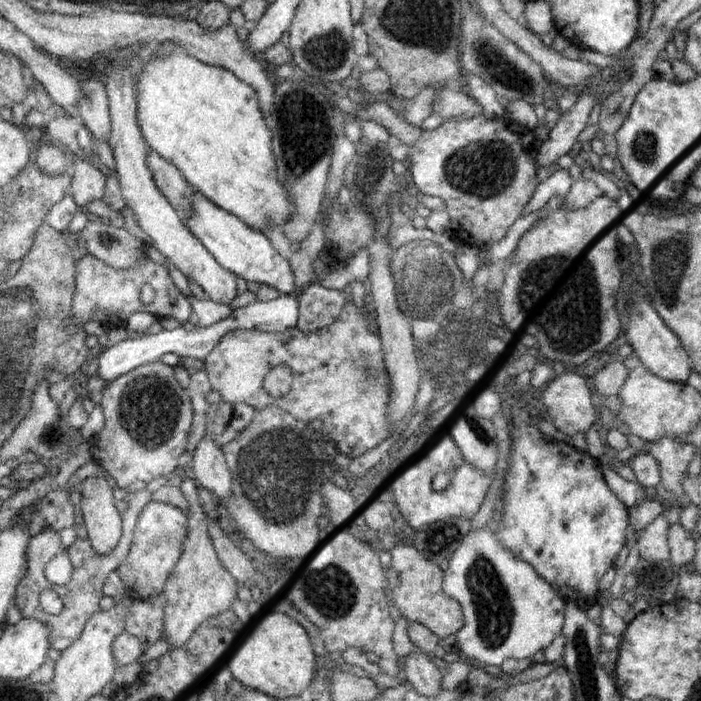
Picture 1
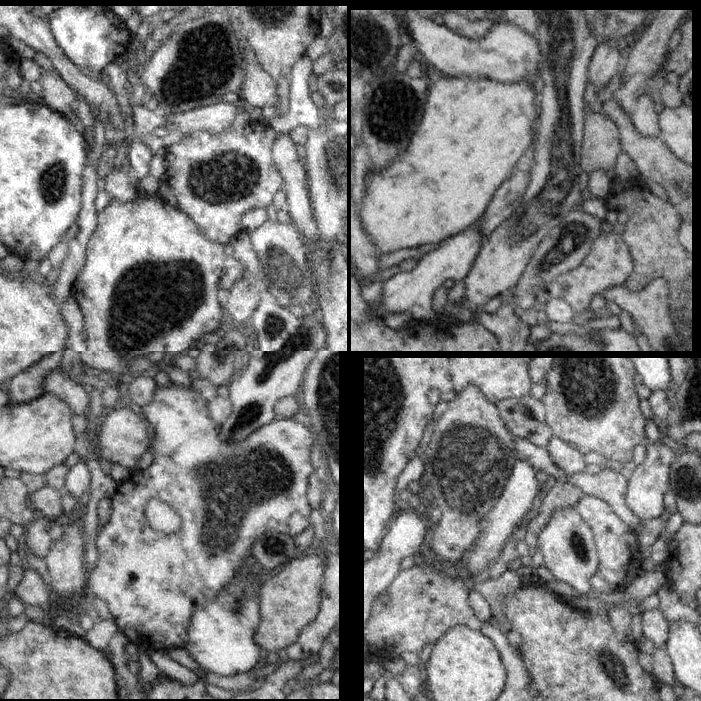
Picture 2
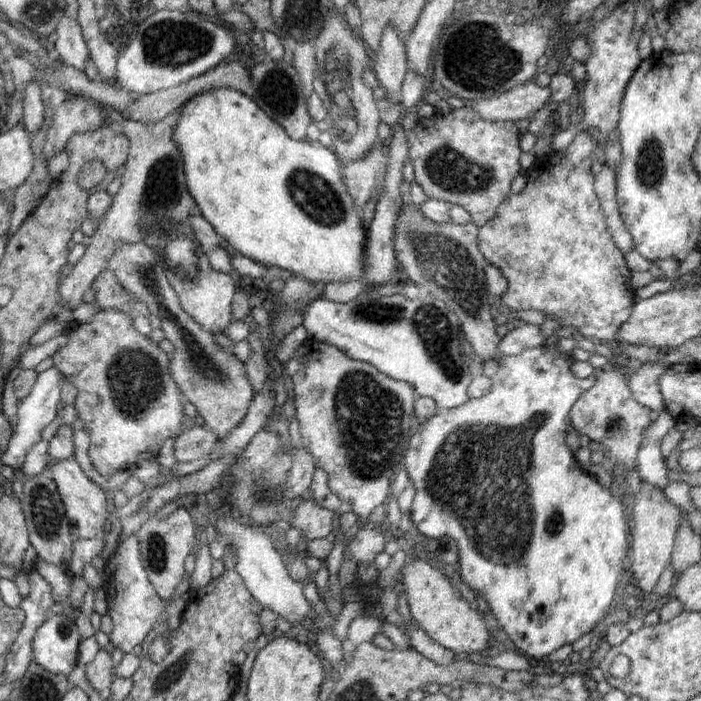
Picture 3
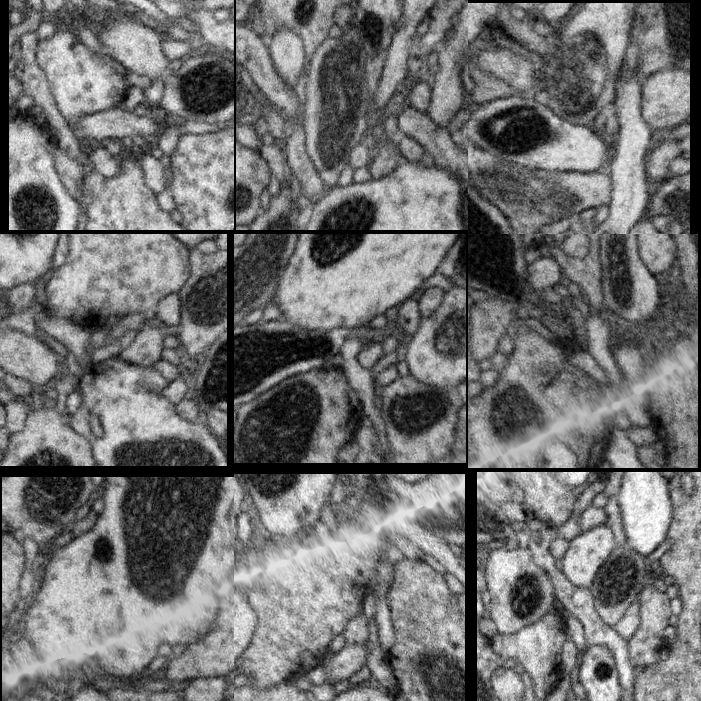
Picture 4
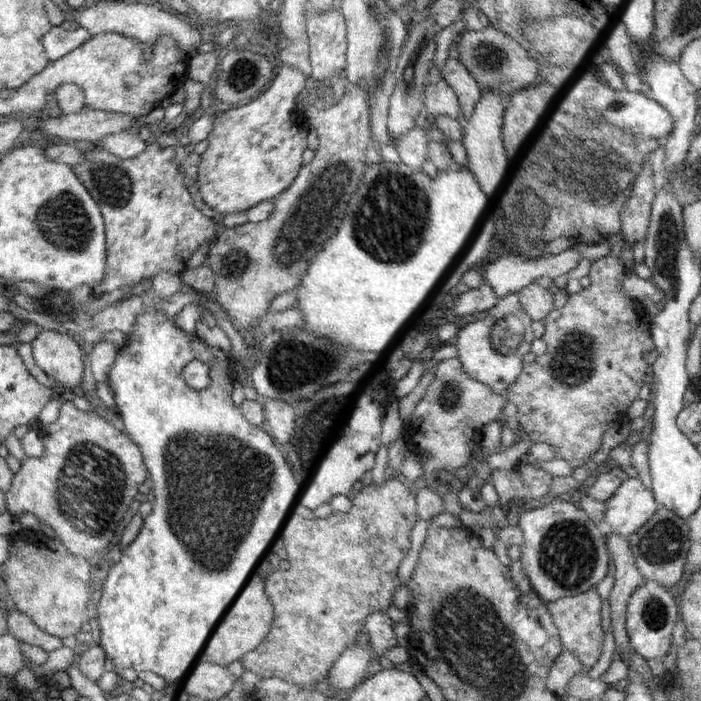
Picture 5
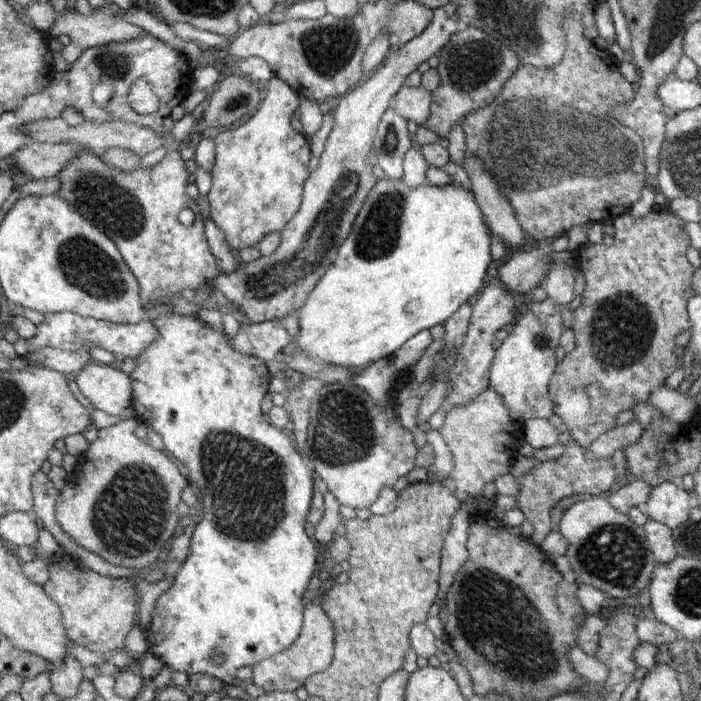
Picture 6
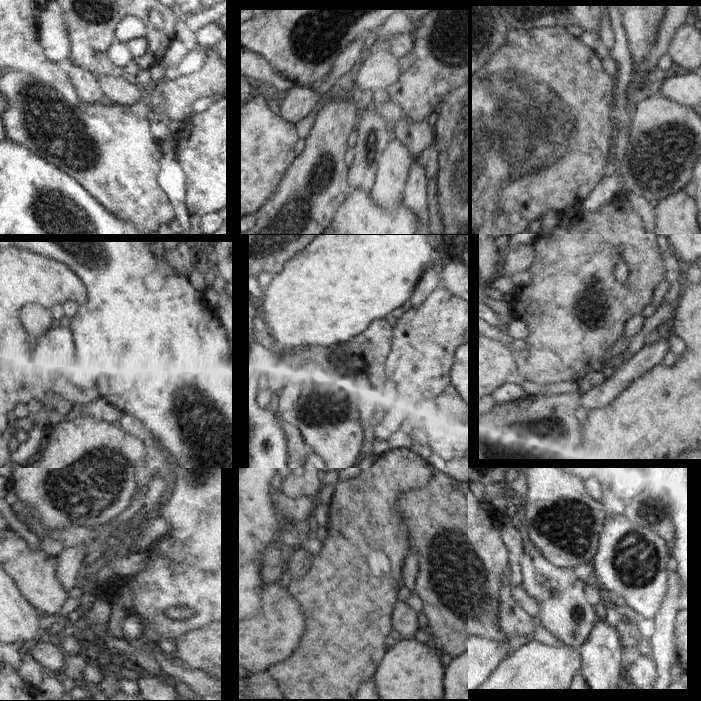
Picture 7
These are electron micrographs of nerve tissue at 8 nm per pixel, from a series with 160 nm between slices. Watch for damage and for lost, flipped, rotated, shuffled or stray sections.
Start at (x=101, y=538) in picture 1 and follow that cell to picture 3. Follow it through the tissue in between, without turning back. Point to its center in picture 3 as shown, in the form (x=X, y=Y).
(x=84, y=502)

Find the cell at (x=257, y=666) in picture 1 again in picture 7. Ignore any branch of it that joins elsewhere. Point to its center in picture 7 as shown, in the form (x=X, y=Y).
(x=412, y=683)

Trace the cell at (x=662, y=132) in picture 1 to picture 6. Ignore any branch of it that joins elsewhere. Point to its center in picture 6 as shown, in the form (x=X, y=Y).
(x=242, y=591)

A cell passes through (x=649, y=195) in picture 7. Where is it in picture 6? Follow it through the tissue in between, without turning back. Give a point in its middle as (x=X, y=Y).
(x=700, y=145)

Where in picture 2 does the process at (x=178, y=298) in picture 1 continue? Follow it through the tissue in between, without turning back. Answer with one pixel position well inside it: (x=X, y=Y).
(x=610, y=264)

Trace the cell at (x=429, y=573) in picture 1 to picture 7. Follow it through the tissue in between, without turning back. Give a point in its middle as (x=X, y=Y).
(x=245, y=647)

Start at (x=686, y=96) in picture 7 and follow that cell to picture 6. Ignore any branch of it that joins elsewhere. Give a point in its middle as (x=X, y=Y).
(x=680, y=95)

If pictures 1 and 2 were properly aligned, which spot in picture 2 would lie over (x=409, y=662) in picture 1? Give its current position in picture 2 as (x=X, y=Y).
(x=317, y=665)

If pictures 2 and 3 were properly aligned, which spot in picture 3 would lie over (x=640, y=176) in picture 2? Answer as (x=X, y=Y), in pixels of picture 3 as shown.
(x=50, y=193)

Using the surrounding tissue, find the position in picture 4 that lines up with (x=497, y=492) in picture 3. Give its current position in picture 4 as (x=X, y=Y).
(x=162, y=531)

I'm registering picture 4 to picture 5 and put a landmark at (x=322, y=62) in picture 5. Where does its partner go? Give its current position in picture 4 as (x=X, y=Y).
(x=283, y=94)

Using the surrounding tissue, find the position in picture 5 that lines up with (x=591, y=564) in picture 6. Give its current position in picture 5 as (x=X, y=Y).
(x=552, y=567)

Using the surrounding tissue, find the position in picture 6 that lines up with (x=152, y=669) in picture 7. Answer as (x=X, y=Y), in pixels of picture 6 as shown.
(x=219, y=698)

